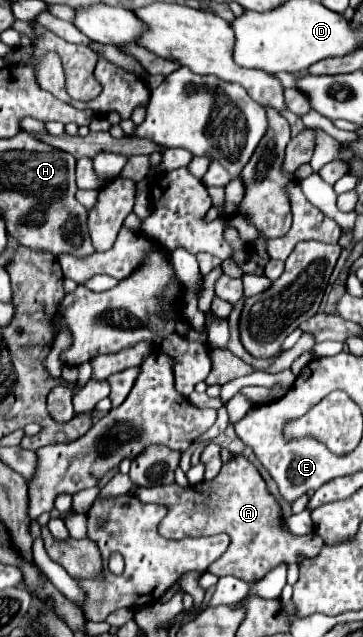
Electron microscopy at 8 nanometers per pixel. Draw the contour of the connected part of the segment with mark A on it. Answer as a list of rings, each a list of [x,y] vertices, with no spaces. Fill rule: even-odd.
[[[232,455],[210,483],[202,481],[190,487],[180,487],[178,483],[140,487],[136,489],[136,497],[144,503],[160,503],[168,507],[166,517],[158,525],[158,533],[166,539],[226,533],[230,537],[226,555],[208,567],[208,573],[216,577],[232,575],[242,581],[260,581],[280,563],[298,563],[302,557],[316,557],[324,545],[314,533],[292,535],[282,525],[282,509],[278,501],[268,491],[258,469],[244,455]]]

